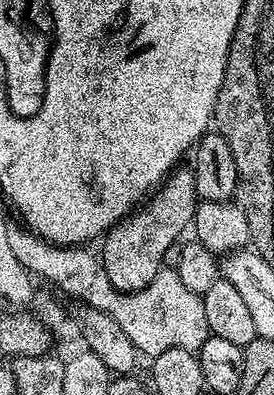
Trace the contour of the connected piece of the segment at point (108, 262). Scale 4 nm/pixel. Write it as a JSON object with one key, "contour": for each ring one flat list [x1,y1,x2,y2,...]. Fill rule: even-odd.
{"contour":[[178,168,157,187,140,209,113,226,104,235,99,249,99,257,110,285,120,293,129,294,151,284,163,269,167,248,178,245,177,237,192,227,198,201,192,169]]}

